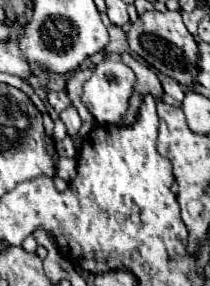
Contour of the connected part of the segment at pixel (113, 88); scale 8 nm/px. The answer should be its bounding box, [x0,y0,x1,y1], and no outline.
[81,59,135,125]

